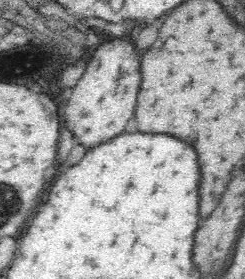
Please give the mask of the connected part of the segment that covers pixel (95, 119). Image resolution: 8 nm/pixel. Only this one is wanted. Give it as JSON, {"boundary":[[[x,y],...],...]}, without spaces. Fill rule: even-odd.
{"boundary":[[[110,38],[92,49],[80,81],[69,91],[69,98],[63,106],[63,124],[81,149],[85,148],[89,153],[125,133],[123,124],[133,118],[131,112],[135,112],[139,82],[137,52],[129,42]]]}

